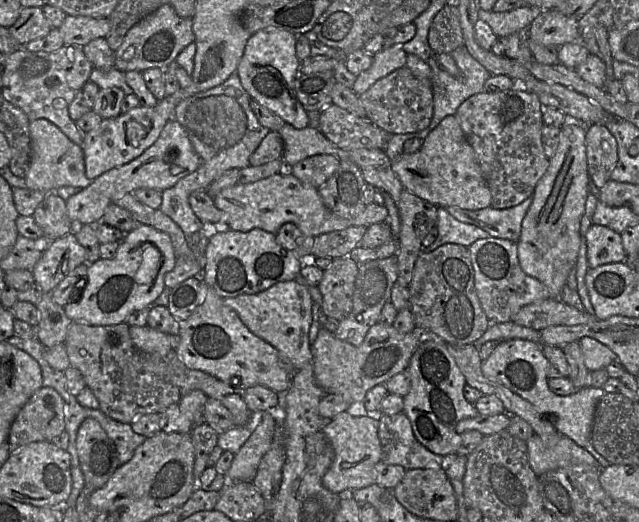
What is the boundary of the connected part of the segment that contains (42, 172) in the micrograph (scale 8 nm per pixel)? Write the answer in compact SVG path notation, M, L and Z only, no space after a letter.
M36 119L29 125L31 161L25 176L26 188L54 192L63 186L86 188L92 182L85 174L84 153L55 124L47 119Z

